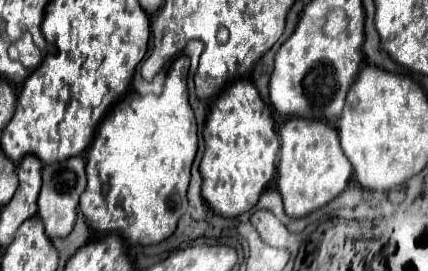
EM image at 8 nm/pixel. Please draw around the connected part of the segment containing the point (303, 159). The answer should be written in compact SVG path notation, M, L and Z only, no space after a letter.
M290 117L280 127L280 161L278 161L278 191L284 199L284 211L290 219L302 219L316 209L336 199L352 177L352 165L340 149L338 133L322 121L304 121Z

